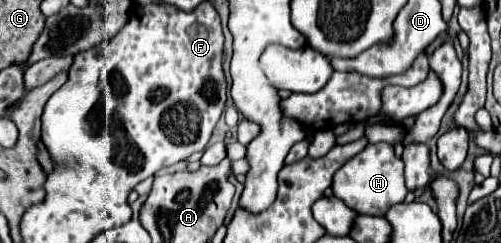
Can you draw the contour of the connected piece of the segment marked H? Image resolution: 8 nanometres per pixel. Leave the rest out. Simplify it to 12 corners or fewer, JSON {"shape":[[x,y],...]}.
{"shape":[[368,144],[334,174],[332,192],[358,214],[404,202],[404,162]]}

